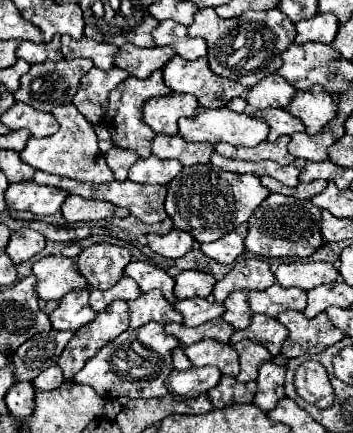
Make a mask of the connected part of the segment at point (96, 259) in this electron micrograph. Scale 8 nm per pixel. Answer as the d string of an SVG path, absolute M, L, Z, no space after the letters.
M93 244L77 256L77 268L89 286L107 290L119 282L131 254L127 248L113 244Z

